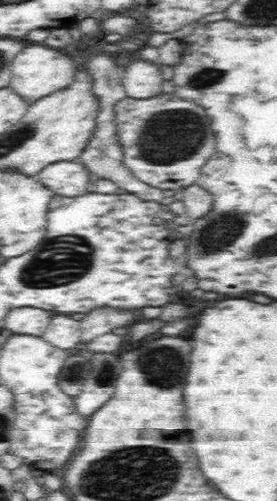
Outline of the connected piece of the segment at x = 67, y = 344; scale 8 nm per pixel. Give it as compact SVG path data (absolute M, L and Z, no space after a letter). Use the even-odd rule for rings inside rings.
M54 313L47 326L43 339L55 347L68 350L81 342L79 323L66 314Z

